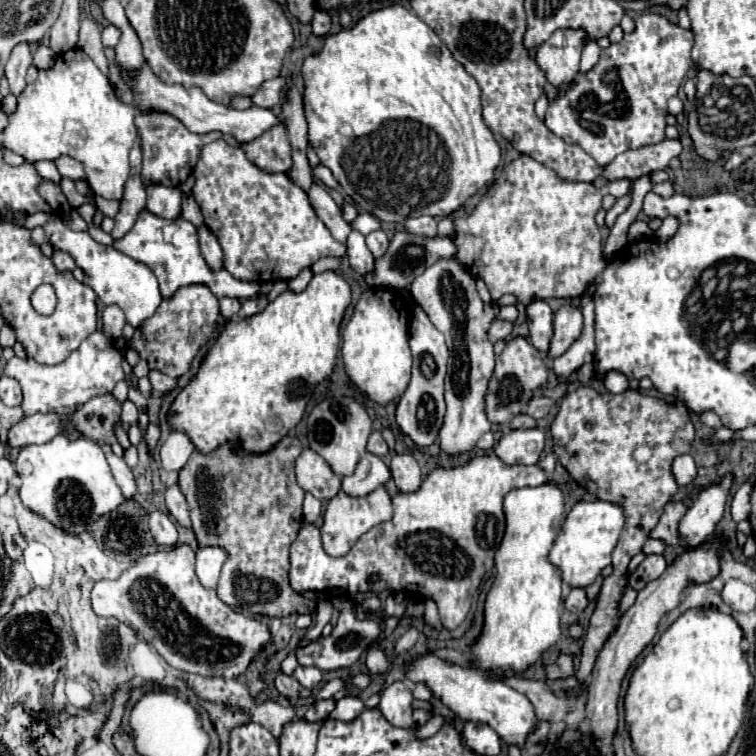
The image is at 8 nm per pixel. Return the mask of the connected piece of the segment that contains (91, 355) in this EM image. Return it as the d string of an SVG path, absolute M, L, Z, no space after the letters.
M93 331L81 345L75 349L63 363L43 365L33 357L13 357L5 365L5 375L11 375L19 381L23 389L23 411L25 415L35 413L55 413L61 419L71 417L79 407L83 407L89 399L97 395L111 393L115 383L123 379L121 367L123 355L101 331Z

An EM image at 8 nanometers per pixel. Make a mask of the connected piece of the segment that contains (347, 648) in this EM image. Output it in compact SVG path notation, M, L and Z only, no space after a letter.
M347 597L335 599L335 607L341 611L341 615L339 615L339 621L333 627L331 635L329 637L321 635L317 641L311 641L309 645L305 645L305 653L297 653L299 665L313 665L313 667L317 667L321 671L351 667L359 659L359 655L367 651L367 645L381 635L379 625L375 621L367 621L367 619L357 619L355 617L355 613L353 613Z

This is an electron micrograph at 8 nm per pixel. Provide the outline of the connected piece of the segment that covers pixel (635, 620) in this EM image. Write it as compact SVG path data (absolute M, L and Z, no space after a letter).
M719 541L703 543L697 549L689 549L683 557L679 557L673 565L669 565L667 571L659 579L647 583L645 589L639 591L635 605L621 615L621 621L619 621L615 633L603 645L603 649L597 657L595 669L591 673L593 679L589 681L589 687L587 687L587 691L589 691L587 717L591 721L595 739L599 739L599 747L603 747L603 755L613 755L611 739L613 739L613 733L617 727L617 703L619 703L621 681L623 681L625 673L629 671L629 667L637 659L637 655L651 643L661 617L679 605L679 597L685 591L685 587L693 581L703 583L703 581L711 579L711 575L719 573L719 555L721 555Z

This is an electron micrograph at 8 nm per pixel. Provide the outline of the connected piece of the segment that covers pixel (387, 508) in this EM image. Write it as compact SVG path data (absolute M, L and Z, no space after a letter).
M377 487L375 491L371 491L369 495L363 495L363 497L351 497L345 491L339 491L333 499L329 499L323 519L325 519L325 523L321 527L323 549L333 557L341 557L355 545L359 535L363 535L371 527L391 519L391 497L385 491L385 487Z

